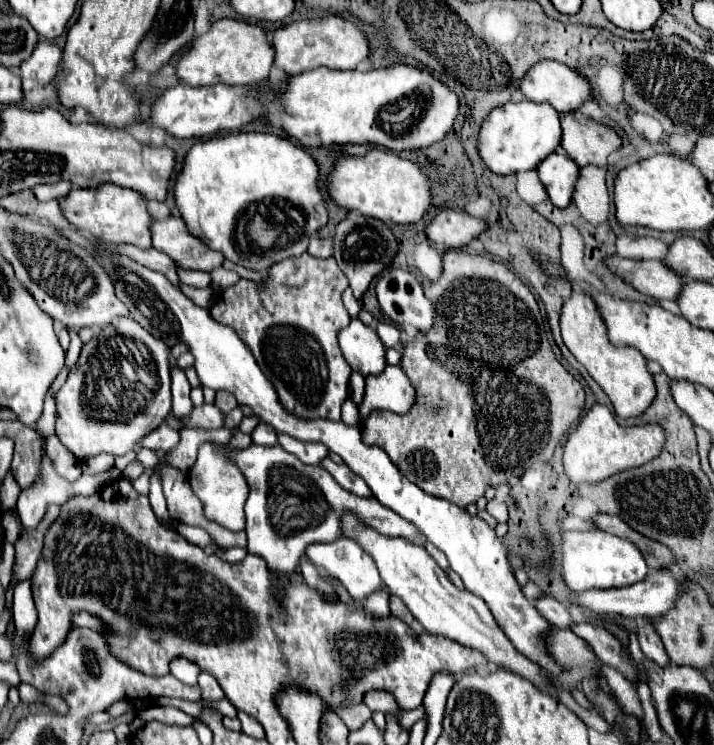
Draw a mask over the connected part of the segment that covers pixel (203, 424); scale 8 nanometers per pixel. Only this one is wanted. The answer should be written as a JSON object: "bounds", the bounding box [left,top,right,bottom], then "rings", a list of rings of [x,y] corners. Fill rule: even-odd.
{"bounds":[190,405,226,429],"rings":[[[200,405],[200,407],[194,407],[190,415],[190,427],[220,429],[224,427],[224,419],[226,415],[216,405]]]}

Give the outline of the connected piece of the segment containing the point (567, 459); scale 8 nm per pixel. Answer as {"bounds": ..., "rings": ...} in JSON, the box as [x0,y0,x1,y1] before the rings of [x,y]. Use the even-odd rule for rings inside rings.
{"bounds":[564,403,666,483],"rings":[[[596,403],[580,419],[564,445],[564,471],[574,483],[598,483],[620,471],[636,469],[656,459],[666,443],[666,431],[660,423],[644,423],[638,427],[622,427],[616,415]]]}

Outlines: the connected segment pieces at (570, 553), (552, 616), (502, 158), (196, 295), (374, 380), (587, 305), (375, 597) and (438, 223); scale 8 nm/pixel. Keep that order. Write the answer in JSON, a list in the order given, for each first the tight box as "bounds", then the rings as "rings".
[{"bounds":[562,531,648,593],"rings":[[[566,531],[562,537],[562,575],[570,589],[582,593],[588,589],[626,587],[646,579],[648,565],[640,549],[612,533],[594,531]]]},{"bounds":[536,595,574,627],"rings":[[[544,595],[544,597],[536,603],[536,607],[538,607],[540,613],[542,613],[552,625],[556,625],[556,627],[572,627],[572,625],[574,625],[574,619],[572,619],[572,615],[568,613],[568,609],[566,609],[560,601],[556,601],[554,597],[550,597],[550,595]]]},{"bounds":[480,99,562,175],"rings":[[[514,99],[496,107],[480,129],[480,157],[486,167],[498,175],[510,175],[536,169],[550,153],[560,147],[562,129],[560,113],[550,103],[534,103],[528,99]]]},{"bounds":[180,285,212,309],"rings":[[[184,285],[180,287],[184,291],[184,295],[188,295],[196,305],[210,309],[212,307],[212,289],[194,289],[194,287]]]},{"bounds":[360,365,416,421],"rings":[[[388,365],[380,375],[366,377],[366,393],[360,409],[360,421],[374,409],[408,413],[414,405],[416,389],[400,365]]]},{"bounds":[560,289,656,417],"rings":[[[580,289],[572,291],[572,295],[562,303],[562,309],[560,309],[560,329],[562,329],[562,339],[566,347],[612,399],[616,415],[636,417],[652,403],[656,395],[656,387],[654,387],[654,377],[648,371],[646,359],[634,347],[612,345],[608,341],[606,323],[600,315],[596,301],[590,295],[582,293]]]},{"bounds":[364,591,390,619],"rings":[[[378,591],[378,593],[372,593],[366,603],[364,603],[364,611],[368,611],[370,617],[378,619],[378,617],[386,617],[390,615],[388,611],[388,591]]]},{"bounds":[426,209,488,247],"rings":[[[444,209],[426,227],[426,235],[436,245],[464,247],[488,231],[488,223],[462,209]]]}]

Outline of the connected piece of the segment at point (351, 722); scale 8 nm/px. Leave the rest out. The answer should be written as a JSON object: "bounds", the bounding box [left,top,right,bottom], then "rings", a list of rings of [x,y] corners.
{"bounds":[334,703,372,729],"rings":[[[358,703],[358,705],[352,705],[352,707],[340,705],[340,707],[334,707],[334,711],[340,719],[344,719],[348,729],[358,729],[364,721],[368,721],[372,717],[372,711],[364,703]]]}

